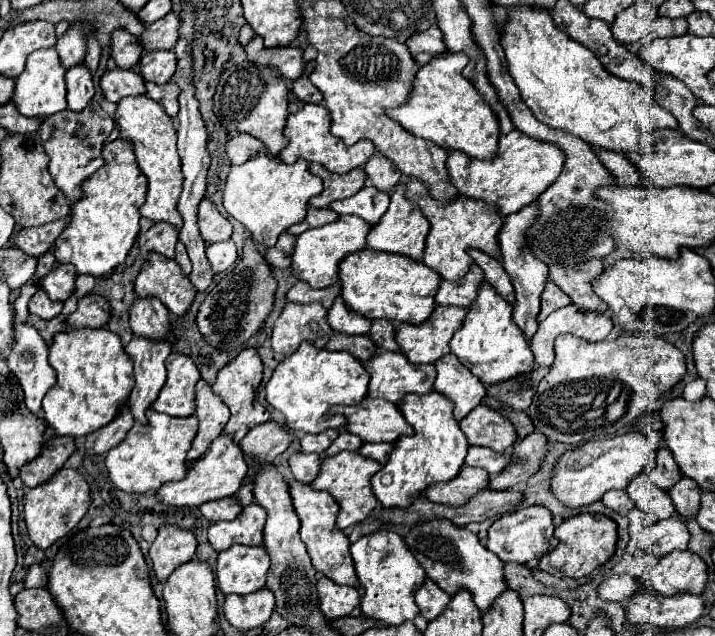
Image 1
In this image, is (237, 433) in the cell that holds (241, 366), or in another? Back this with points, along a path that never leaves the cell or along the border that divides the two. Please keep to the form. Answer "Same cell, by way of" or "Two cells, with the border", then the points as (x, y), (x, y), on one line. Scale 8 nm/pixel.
Same cell, by way of (241, 379), (239, 389), (247, 402), (239, 425), (241, 432)

